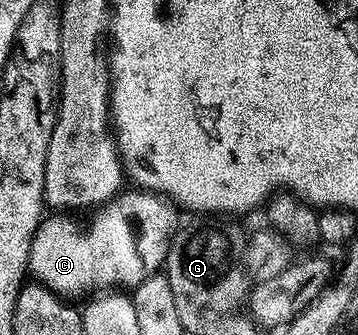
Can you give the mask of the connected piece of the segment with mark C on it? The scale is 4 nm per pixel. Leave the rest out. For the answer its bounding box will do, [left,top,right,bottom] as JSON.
[28,190,175,297]

